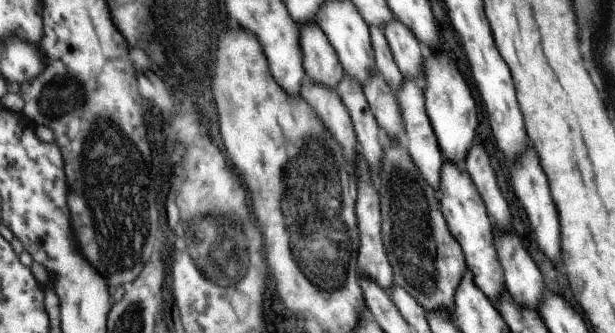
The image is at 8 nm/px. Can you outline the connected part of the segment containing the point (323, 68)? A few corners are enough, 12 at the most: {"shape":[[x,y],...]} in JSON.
{"shape":[[315,22],[299,26],[303,70],[335,90],[344,71]]}

